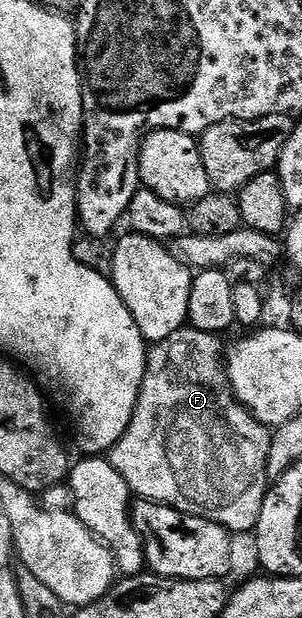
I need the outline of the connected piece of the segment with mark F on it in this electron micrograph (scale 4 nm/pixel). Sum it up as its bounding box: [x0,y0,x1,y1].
[108,328,271,535]

